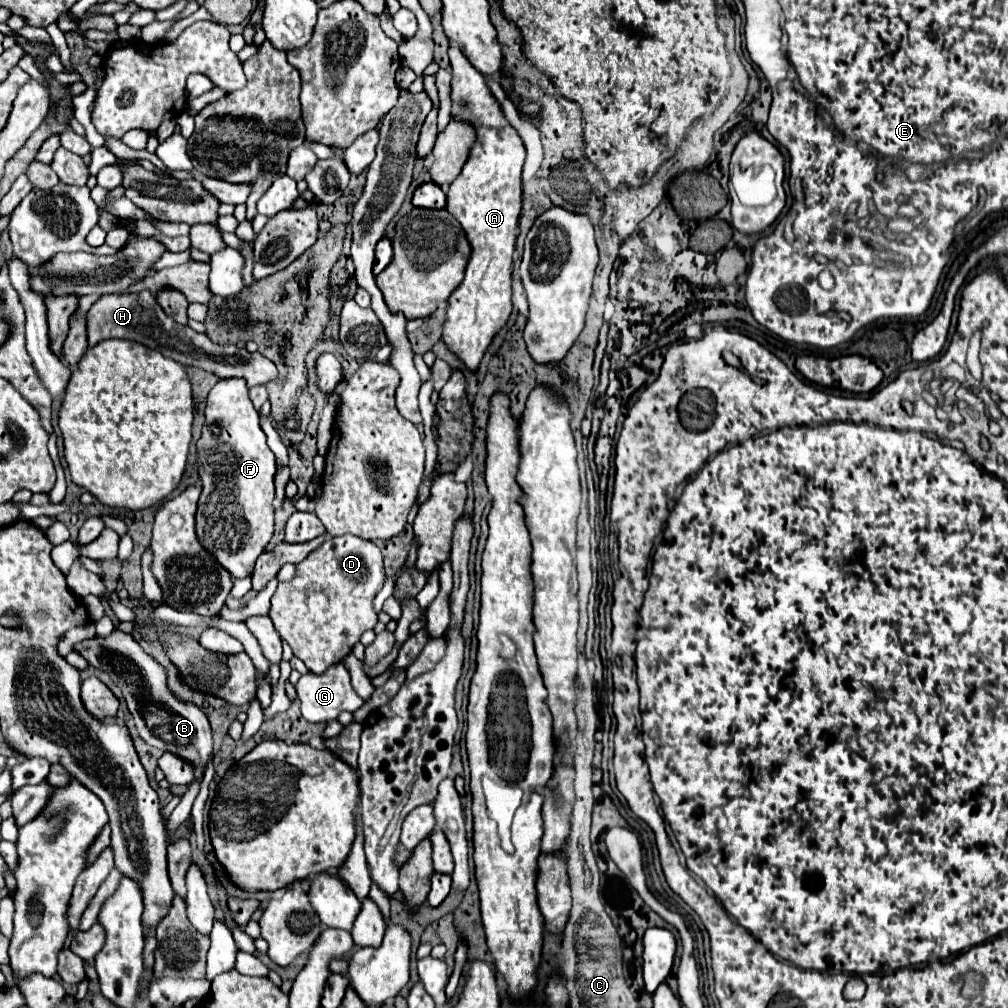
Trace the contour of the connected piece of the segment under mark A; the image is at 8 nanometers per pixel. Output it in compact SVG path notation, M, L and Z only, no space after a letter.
M457 44L449 46L449 58L453 66L453 116L475 124L477 142L473 144L461 174L447 190L447 210L459 220L473 252L463 282L449 296L443 340L467 368L475 370L493 336L503 328L511 314L511 264L523 196L521 172L525 164L525 146L517 130L505 120L483 74L475 70Z

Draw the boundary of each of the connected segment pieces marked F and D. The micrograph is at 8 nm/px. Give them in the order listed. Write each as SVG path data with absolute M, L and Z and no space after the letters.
M225 378L207 396L205 426L197 442L197 466L203 480L195 532L199 544L211 552L233 580L253 574L257 556L273 538L275 526L275 456L267 446L259 414L241 378Z
M357 536L327 538L317 550L313 550L303 562L297 564L297 574L289 582L281 582L271 598L271 620L283 640L289 642L293 654L305 662L311 672L325 672L331 664L343 662L343 658L359 642L361 634L377 624L377 612L373 610L373 598L385 582L381 550Z

